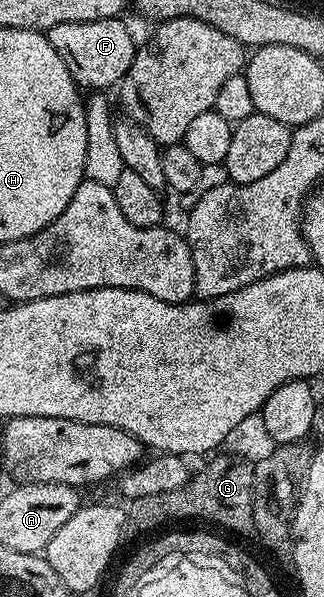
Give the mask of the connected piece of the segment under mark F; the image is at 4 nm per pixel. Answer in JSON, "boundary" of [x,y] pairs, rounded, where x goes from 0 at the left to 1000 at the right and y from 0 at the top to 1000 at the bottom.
{"boundary":[[[352,28],[275,37],[167,40],[167,47],[142,52],[167,87],[191,94],[204,114],[216,114],[216,127],[235,136],[235,142],[262,152],[330,152],[330,144],[355,146],[380,139],[383,129],[395,124],[426,82],[426,70],[407,65],[392,40],[370,35],[383,34]]]}

